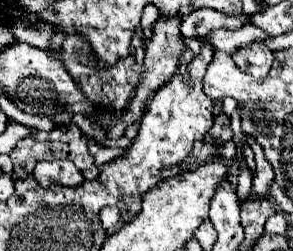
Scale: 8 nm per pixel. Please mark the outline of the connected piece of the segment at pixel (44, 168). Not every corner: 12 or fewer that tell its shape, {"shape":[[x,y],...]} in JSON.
{"shape":[[69,159],[37,163],[33,177],[43,187],[75,189],[83,175]]}

